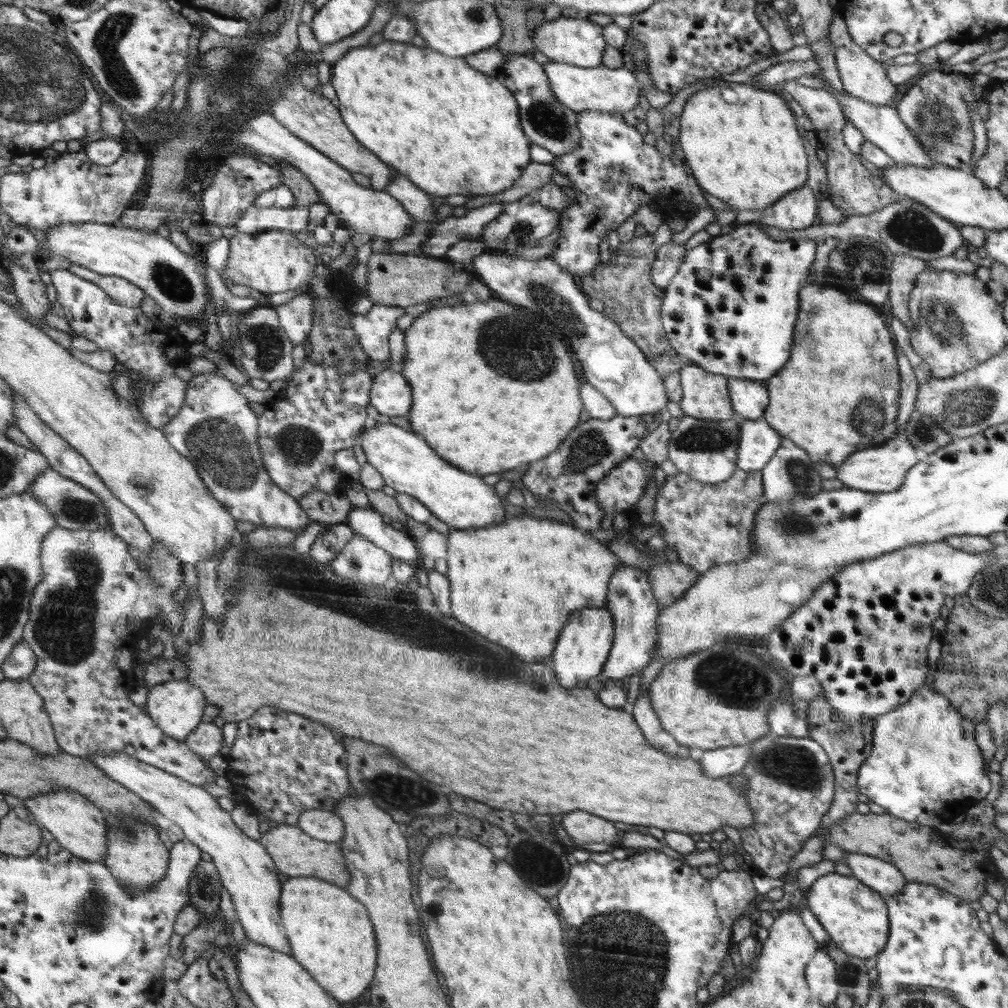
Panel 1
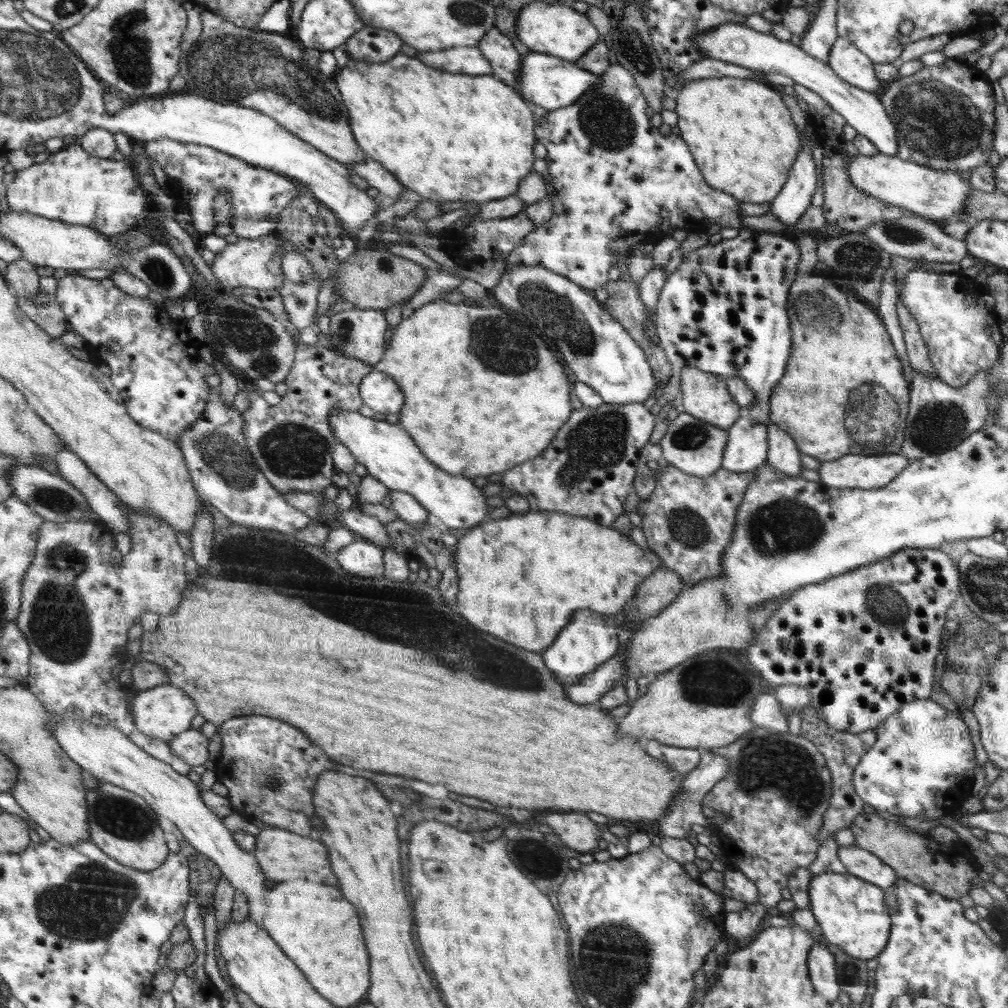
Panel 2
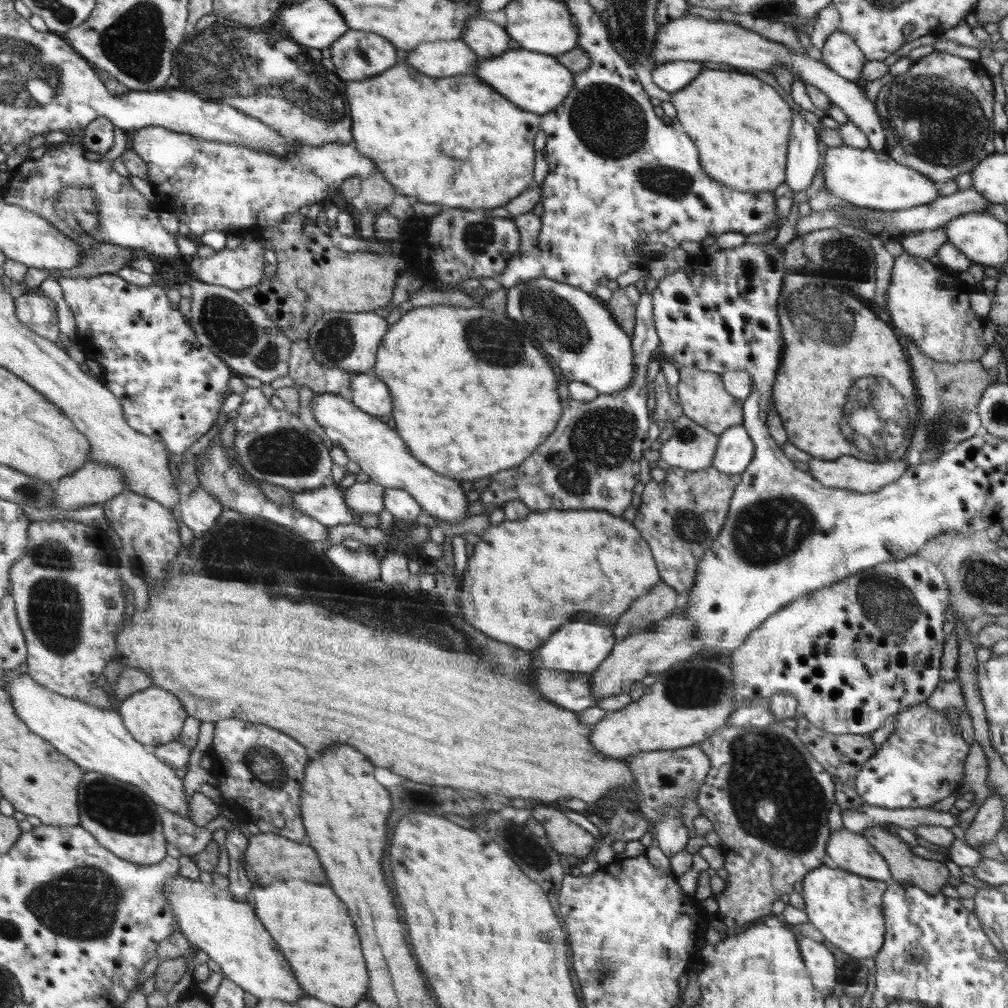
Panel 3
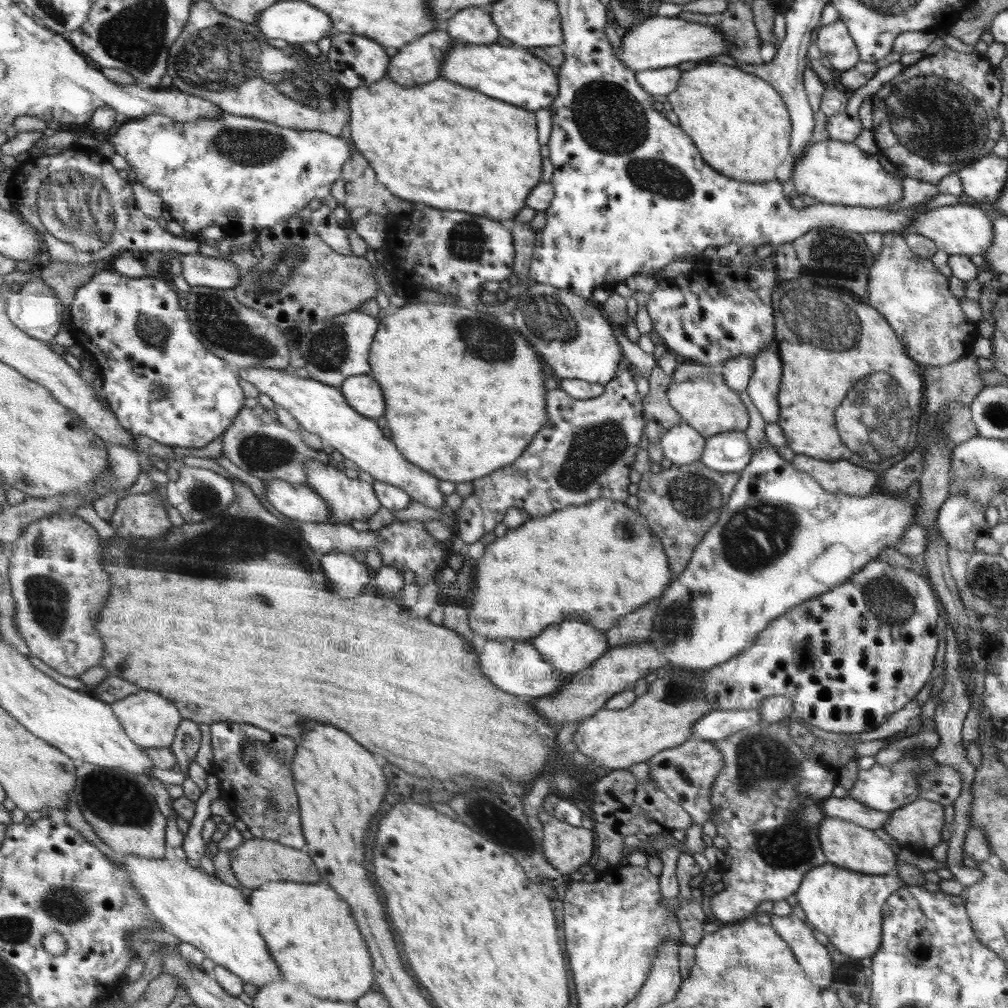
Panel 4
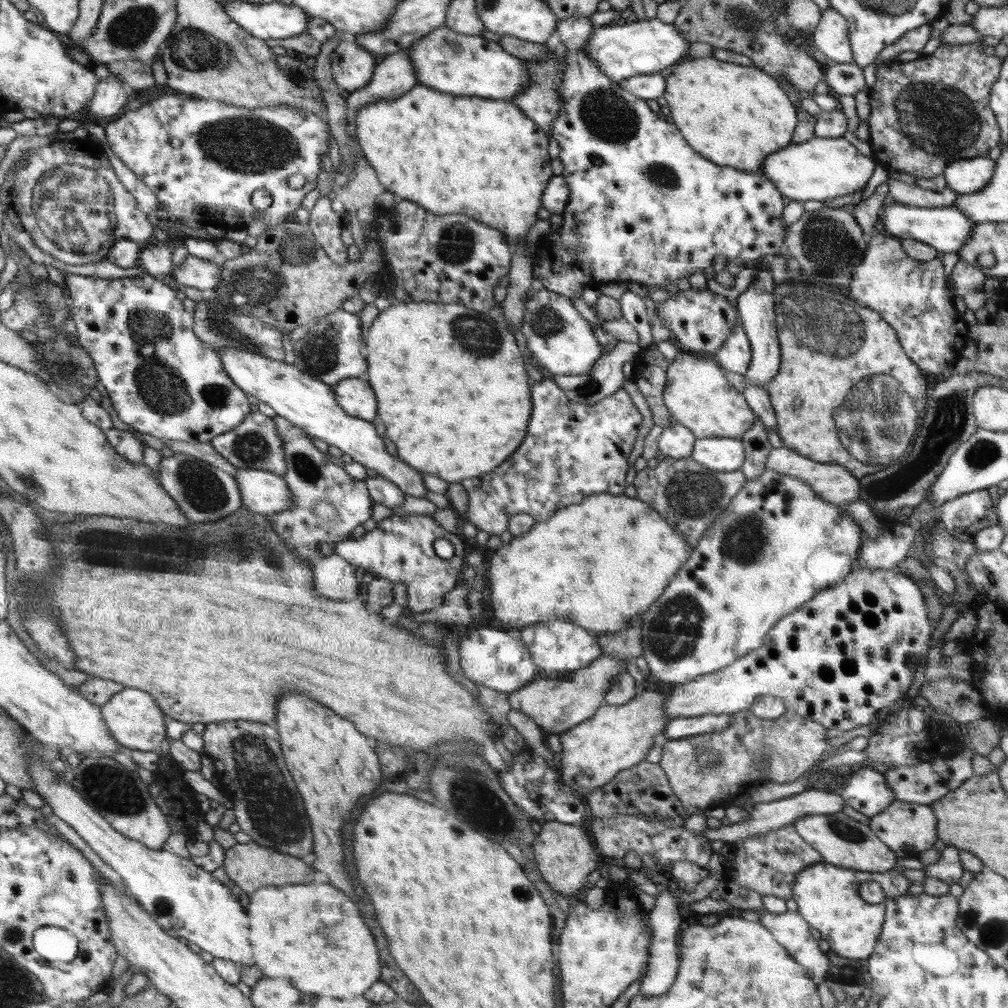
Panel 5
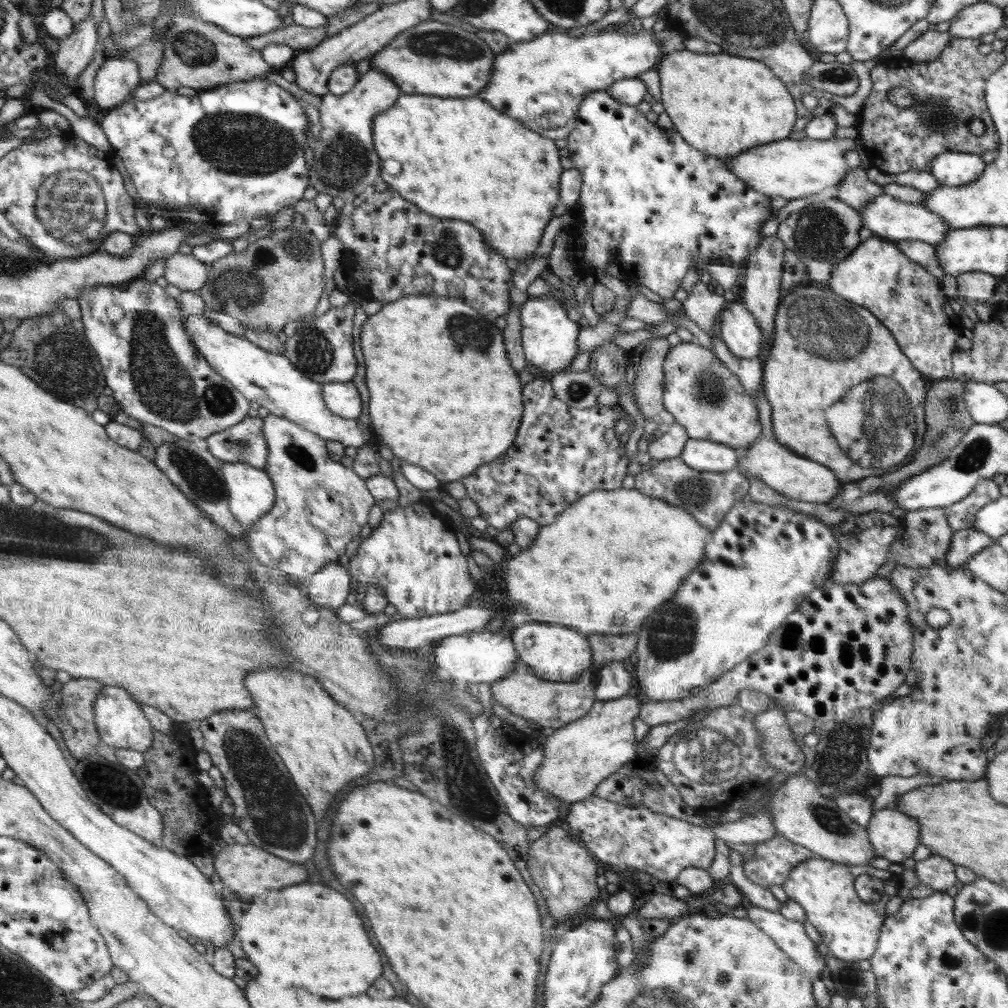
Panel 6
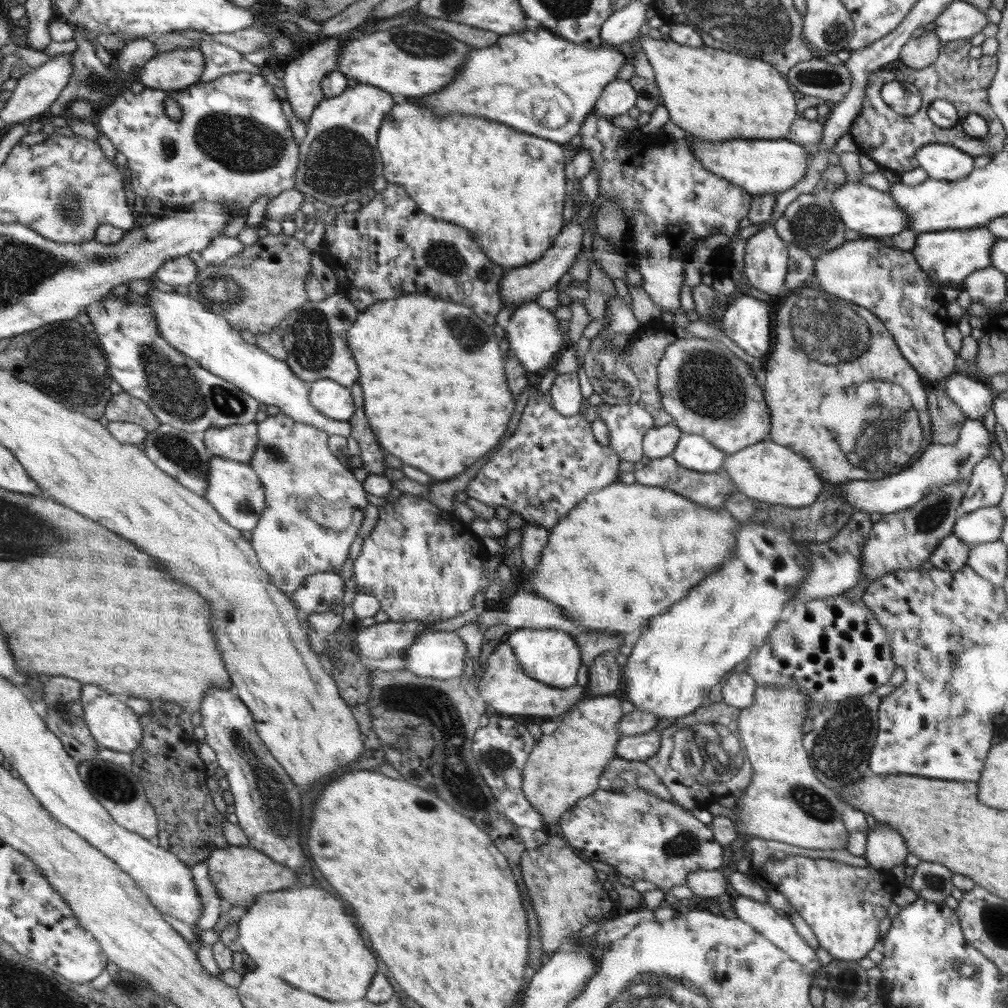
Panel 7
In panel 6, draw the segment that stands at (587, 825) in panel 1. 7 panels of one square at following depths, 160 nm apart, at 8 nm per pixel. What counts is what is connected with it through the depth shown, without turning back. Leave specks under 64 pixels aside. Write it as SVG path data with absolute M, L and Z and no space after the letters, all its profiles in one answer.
M556 826L544 829L540 838L530 842L527 870L532 882L540 889L550 916L557 922L566 922L566 918L572 918L571 926L576 925L574 916L600 896L600 890L596 886L598 866L588 851L566 830Z

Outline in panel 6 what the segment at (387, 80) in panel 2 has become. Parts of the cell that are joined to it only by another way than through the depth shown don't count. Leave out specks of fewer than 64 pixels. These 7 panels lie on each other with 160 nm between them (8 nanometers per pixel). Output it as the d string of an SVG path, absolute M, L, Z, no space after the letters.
M402 94L387 112L378 114L378 117L372 122L372 135L375 150L379 155L383 168L381 179L387 182L389 188L398 191L405 199L408 199L410 204L414 204L422 211L428 210L427 214L437 219L458 218L471 223L475 229L483 234L487 244L508 259L530 259L530 256L536 252L536 248L540 246L542 232L544 232L546 224L552 218L552 210L558 206L558 200L561 200L560 174L562 174L562 166L560 166L558 148L556 148L556 144L551 138L544 138L542 135L532 131L531 128L512 118L512 116L496 110L494 106L490 106L483 98L476 96L438 97L428 94Z

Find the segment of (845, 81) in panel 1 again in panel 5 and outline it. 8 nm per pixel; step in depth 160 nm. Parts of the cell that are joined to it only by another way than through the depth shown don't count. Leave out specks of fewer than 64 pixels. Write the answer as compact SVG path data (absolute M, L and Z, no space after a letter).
M833 7L821 12L820 22L809 37L818 51L832 61L842 64L854 61L850 42L850 24Z

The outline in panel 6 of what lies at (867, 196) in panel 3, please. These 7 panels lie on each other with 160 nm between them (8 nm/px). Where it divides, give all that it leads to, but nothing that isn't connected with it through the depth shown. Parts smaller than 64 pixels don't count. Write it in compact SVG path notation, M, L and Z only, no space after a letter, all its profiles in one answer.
M809 138L784 139L749 148L735 157L726 158L727 168L750 186L752 190L769 197L796 199L814 197L828 186L838 186L848 169L864 169L856 142L851 138L828 140L810 140Z

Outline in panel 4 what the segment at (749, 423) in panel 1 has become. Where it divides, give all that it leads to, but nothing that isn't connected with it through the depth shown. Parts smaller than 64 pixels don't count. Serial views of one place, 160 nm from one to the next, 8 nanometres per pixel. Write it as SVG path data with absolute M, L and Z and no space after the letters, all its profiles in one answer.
M730 430L707 439L699 462L717 472L739 474L752 457L752 449L744 431Z

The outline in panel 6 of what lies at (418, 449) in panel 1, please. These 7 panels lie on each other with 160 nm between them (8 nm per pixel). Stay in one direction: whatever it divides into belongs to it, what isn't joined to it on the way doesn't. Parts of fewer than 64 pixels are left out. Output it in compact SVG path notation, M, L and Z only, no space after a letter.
M187 314L183 318L184 330L187 330L191 342L218 374L223 375L244 398L258 402L268 408L272 414L299 423L305 429L314 431L320 438L337 440L347 446L359 449L368 441L376 441L372 428L363 426L358 419L342 418L328 410L323 401L323 385L308 378L285 354L274 354L256 346L244 337L238 337L222 329L204 315Z

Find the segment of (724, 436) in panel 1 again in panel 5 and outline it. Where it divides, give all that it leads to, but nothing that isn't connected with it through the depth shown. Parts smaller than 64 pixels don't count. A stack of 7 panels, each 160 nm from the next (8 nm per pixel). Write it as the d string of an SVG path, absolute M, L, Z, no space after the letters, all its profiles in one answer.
M676 422L663 430L659 436L657 447L661 454L672 458L690 457L694 452L694 444L698 440L695 433L687 426Z

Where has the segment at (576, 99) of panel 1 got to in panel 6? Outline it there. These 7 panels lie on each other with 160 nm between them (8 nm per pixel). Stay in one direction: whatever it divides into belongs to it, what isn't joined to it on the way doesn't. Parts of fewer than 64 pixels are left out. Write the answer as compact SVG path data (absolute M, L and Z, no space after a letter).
M424 22L396 35L382 52L369 58L370 70L387 74L402 94L474 97L491 80L496 55L486 43L462 28L444 22Z

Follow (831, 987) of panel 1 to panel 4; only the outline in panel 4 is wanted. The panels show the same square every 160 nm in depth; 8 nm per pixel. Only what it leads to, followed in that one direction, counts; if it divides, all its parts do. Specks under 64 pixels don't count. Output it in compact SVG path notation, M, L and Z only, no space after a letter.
M795 905L788 916L771 914L770 917L771 925L795 952L795 958L803 965L811 981L822 989L831 988L831 954L820 942L816 942L812 930L806 925L805 912L799 905Z

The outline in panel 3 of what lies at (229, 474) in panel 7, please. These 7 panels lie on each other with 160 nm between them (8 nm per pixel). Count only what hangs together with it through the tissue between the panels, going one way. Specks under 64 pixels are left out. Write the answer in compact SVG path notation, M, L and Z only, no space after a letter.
M336 484L294 493L294 509L310 518L315 518L323 526L356 524L358 514L350 511L341 489Z

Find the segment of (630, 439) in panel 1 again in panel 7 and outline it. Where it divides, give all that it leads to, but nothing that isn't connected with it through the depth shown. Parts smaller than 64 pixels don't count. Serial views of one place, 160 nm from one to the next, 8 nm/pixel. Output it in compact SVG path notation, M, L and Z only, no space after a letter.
M533 392L529 395L522 417L516 431L500 448L484 463L476 477L465 489L469 498L488 504L497 510L499 507L517 512L525 523L534 523L550 531L558 522L567 516L584 498L618 482L620 477L621 458L609 447L602 446L592 440L592 428L584 420L580 412L574 416L559 414L552 406L551 395Z

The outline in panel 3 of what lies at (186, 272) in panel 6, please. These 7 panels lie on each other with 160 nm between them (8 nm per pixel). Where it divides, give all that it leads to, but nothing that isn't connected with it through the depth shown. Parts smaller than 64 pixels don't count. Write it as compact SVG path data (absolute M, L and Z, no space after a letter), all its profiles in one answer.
M242 239L242 244L236 249L224 247L208 257L195 255L190 262L190 272L192 272L193 278L206 282L206 284L217 284L234 291L247 289L263 281L262 264L266 263L264 251L258 244L258 239Z

